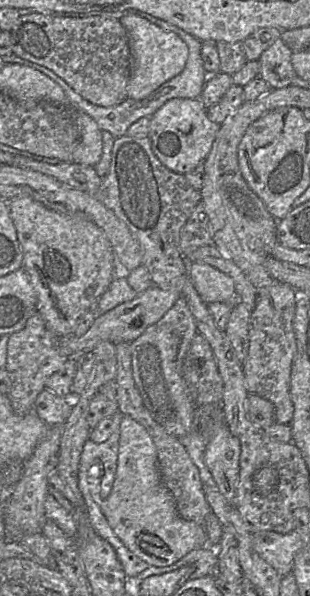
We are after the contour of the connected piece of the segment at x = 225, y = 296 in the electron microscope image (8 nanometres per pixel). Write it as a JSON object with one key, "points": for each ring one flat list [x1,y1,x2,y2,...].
{"points":[[201,262,188,265,188,276,195,290,206,304,235,301,233,279,219,269]]}

